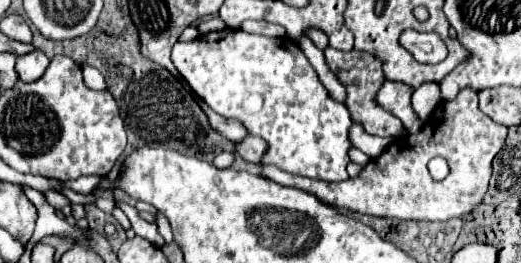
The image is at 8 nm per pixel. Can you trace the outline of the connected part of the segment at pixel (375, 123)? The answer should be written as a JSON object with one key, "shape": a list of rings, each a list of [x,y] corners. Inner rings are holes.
{"shape":[[[325,47],[323,49],[323,55],[325,55],[325,61],[329,65],[329,69],[335,69],[335,75],[337,79],[343,83],[345,91],[347,91],[347,99],[345,99],[345,107],[349,109],[349,115],[351,115],[351,121],[363,125],[363,129],[369,133],[369,135],[377,135],[377,137],[397,137],[397,131],[401,131],[403,123],[393,117],[393,115],[387,115],[387,111],[383,111],[377,103],[375,103],[375,93],[377,89],[381,87],[381,83],[385,81],[383,77],[383,71],[381,71],[381,61],[369,53],[363,53],[363,51],[349,51],[349,53],[341,53],[333,47]]]}

